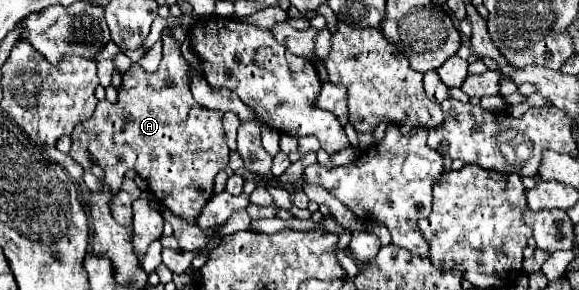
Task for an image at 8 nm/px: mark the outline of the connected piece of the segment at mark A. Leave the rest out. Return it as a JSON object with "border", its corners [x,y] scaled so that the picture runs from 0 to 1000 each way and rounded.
{"border":[[[294,93],[280,107],[280,155],[283,183],[273,245],[256,252],[228,217],[211,266],[204,348],[173,348],[162,397],[124,452],[121,541],[145,576],[152,652],[173,652],[169,617],[155,597],[155,555],[180,576],[180,624],[193,666],[207,659],[221,583],[235,590],[283,714],[335,776],[370,666],[373,597],[394,569],[397,514],[383,438],[383,383],[363,383],[332,334],[328,231]]]}

